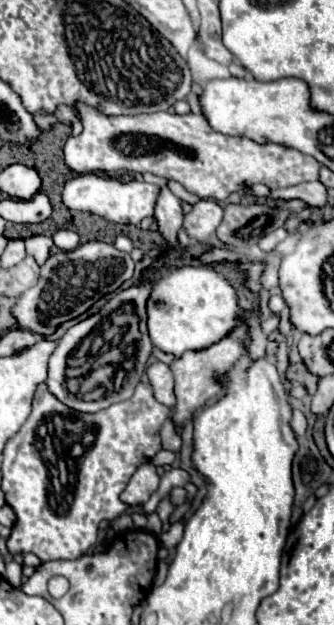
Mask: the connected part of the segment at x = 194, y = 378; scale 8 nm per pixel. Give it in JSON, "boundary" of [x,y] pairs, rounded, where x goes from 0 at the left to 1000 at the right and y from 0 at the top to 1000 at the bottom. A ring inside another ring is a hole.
{"boundary":[[[713,512],[701,534],[689,534],[689,541],[671,541],[665,547],[629,554],[629,560],[599,560],[593,566],[581,563],[557,563],[545,573],[521,576],[509,582],[515,595],[521,595],[521,630],[527,630],[527,650],[521,650],[521,662],[515,662],[515,675],[521,678],[563,678],[575,672],[575,666],[641,634],[659,630],[653,614],[641,611],[635,598],[671,598],[677,592],[689,592],[689,586],[719,573],[725,560],[731,560],[731,544],[737,544],[737,518],[725,512]]]}

